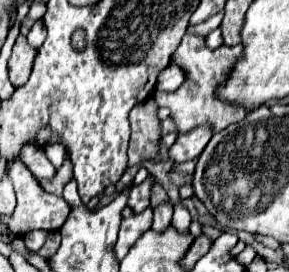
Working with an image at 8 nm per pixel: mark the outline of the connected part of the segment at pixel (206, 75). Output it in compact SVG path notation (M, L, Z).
M185 34L185 38L181 40L179 48L173 52L173 58L171 58L171 64L179 66L185 72L185 82L175 92L155 92L155 102L171 110L171 118L179 134L185 134L197 126L211 126L213 132L219 132L221 128L227 128L229 124L245 118L247 114L245 110L225 106L223 102L217 102L217 98L213 98L213 88L217 86L217 82L225 80L225 76L231 72L231 68L237 62L237 54L242 53L242 44L235 46L223 44L215 50L209 50L201 36Z

